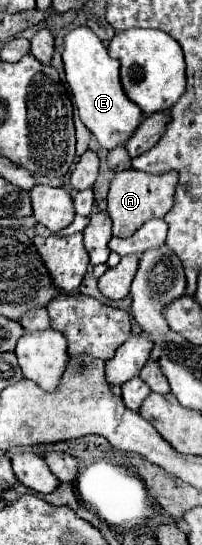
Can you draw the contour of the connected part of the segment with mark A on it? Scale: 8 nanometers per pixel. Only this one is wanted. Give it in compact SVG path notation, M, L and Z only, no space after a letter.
M121 171L115 175L107 195L107 215L113 221L115 237L131 237L145 221L155 217L165 217L173 207L173 195L177 185L177 173L169 171L163 175L149 175L143 171Z

